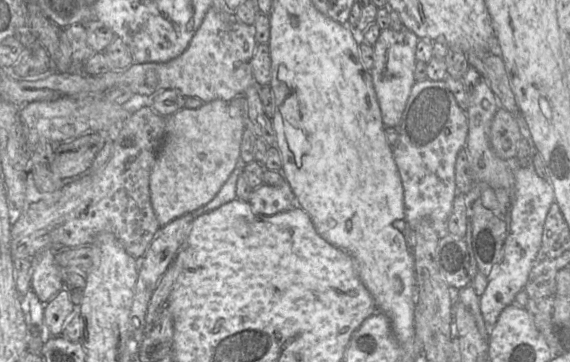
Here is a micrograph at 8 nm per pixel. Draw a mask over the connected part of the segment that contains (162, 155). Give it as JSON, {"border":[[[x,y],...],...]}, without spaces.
{"border":[[[214,100],[197,109],[183,108],[167,118],[164,142],[150,175],[151,203],[161,227],[209,203],[240,161],[247,117],[235,100]]]}

